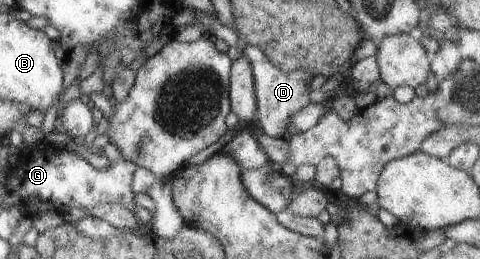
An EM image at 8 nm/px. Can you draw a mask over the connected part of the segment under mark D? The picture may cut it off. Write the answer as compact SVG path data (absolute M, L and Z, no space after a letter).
M247 46L241 54L250 63L255 96L255 124L266 136L288 138L289 140L292 136L285 134L288 119L295 112L310 104L308 82L313 76L304 69L294 69L290 72L281 71L258 47Z

